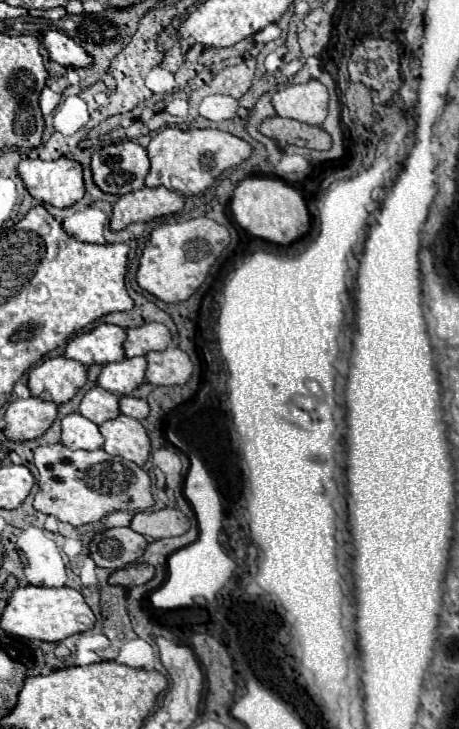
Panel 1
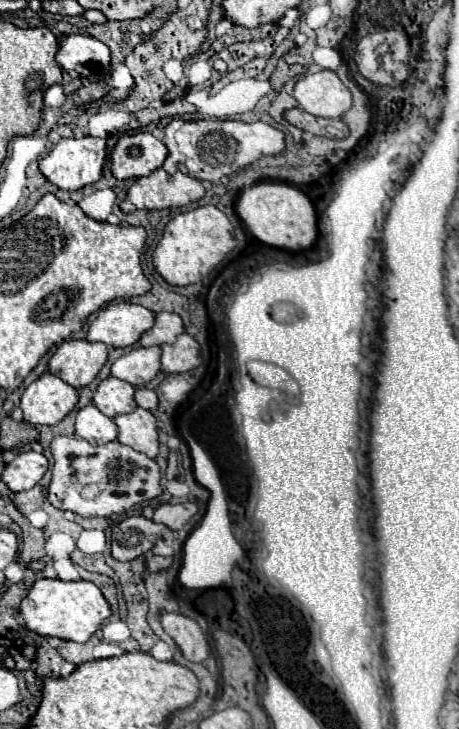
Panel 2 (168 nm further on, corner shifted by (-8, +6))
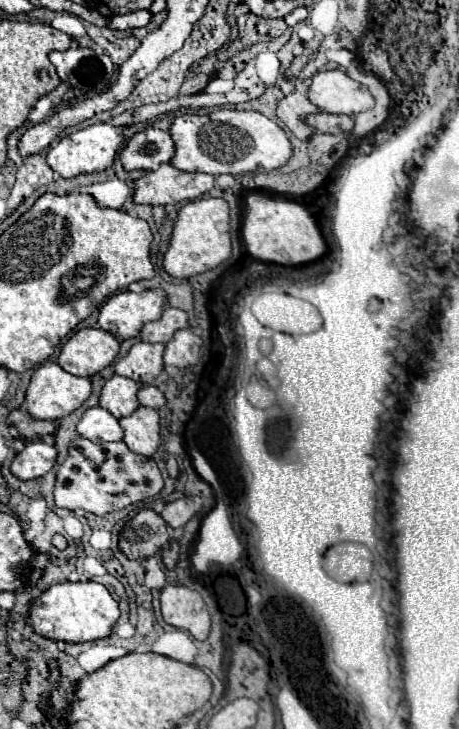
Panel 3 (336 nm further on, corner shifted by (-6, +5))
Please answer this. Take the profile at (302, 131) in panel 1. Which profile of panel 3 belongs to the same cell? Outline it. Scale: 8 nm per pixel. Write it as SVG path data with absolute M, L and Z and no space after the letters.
M315 113L307 117L307 123L319 133L345 133L353 129L353 119L349 115L333 115L333 113Z

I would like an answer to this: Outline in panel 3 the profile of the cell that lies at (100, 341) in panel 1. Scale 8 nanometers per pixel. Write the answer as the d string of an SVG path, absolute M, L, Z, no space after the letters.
M145 289L141 293L121 291L101 307L99 327L125 341L139 335L145 323L157 321L165 307L167 293L163 289Z

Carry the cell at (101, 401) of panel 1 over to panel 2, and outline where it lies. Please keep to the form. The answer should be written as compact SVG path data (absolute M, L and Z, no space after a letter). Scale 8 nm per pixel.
M109 376L107 380L103 380L97 386L93 404L109 418L115 418L119 414L129 414L137 408L135 400L133 400L133 392L135 392L135 388L131 384L125 384L123 380Z

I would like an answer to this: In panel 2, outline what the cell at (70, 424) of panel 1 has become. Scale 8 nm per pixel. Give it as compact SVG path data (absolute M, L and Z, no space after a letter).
M89 404L77 412L75 436L91 442L93 446L101 446L101 444L113 442L117 438L117 426L115 426L113 418L105 416L93 404Z

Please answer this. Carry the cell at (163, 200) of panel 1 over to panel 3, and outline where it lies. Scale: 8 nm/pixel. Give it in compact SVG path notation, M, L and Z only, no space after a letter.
M163 163L157 171L149 171L135 181L135 203L147 205L175 205L181 201L193 201L213 189L215 177L207 173L187 173L175 169L171 163Z

